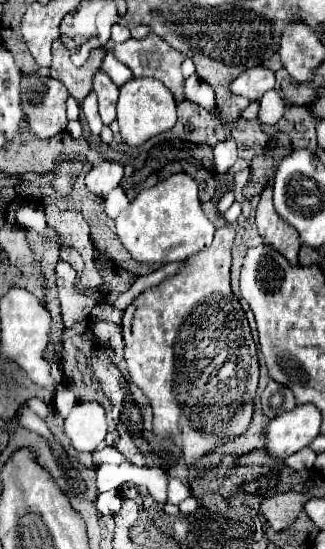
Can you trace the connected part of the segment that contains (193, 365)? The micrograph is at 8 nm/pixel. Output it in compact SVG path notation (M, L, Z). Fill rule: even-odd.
M231 225L219 227L209 249L185 259L183 267L173 277L167 277L135 297L125 309L125 323L121 323L121 329L125 329L123 339L129 381L151 399L155 433L159 437L169 435L181 447L187 461L201 459L213 447L243 433L253 413L259 363L245 311L229 283L233 239L235 229Z

